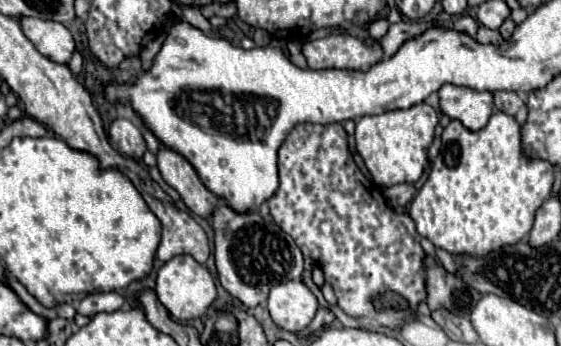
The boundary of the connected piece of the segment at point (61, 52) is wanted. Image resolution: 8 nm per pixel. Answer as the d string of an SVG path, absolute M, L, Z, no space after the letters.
M21 17L19 25L27 39L35 45L35 49L55 61L55 63L67 63L75 51L75 41L71 31L57 21L43 21L35 17Z

